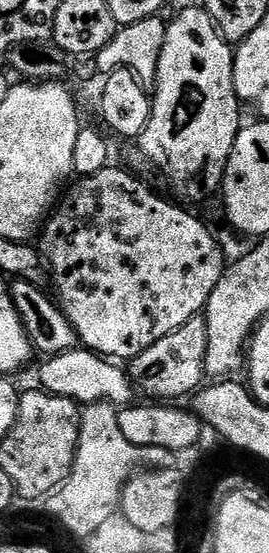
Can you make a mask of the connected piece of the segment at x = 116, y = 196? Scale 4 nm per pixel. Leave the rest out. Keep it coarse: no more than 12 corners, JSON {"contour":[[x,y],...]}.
{"contour":[[110,164],[39,254],[78,343],[131,360],[227,266],[188,209]]}

